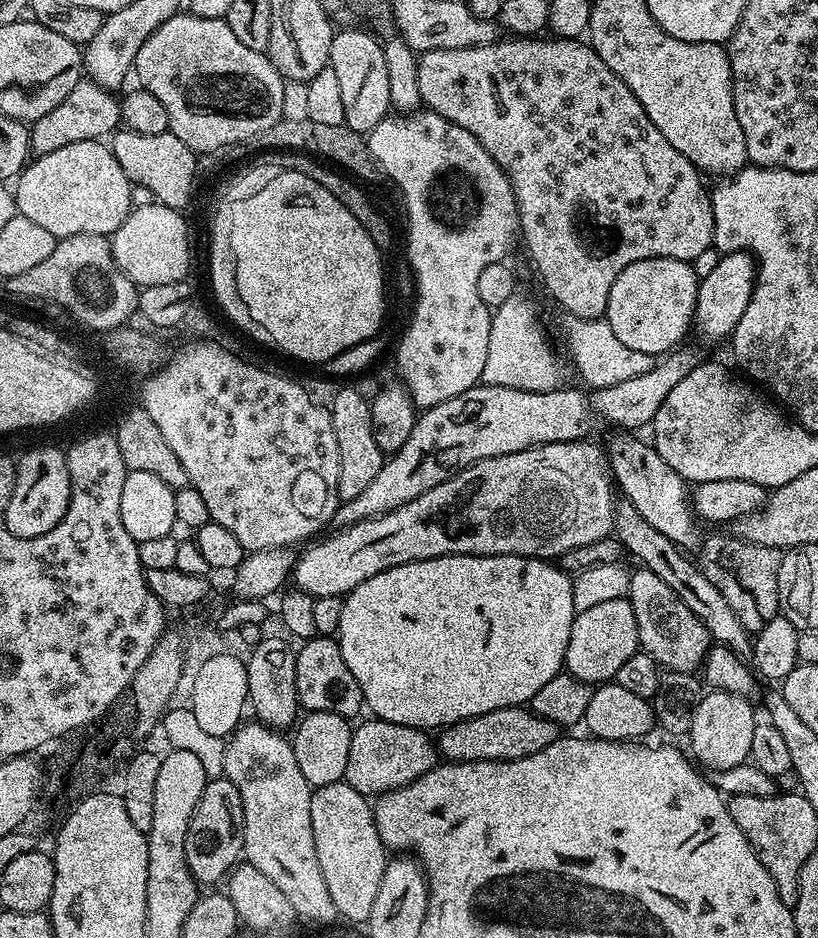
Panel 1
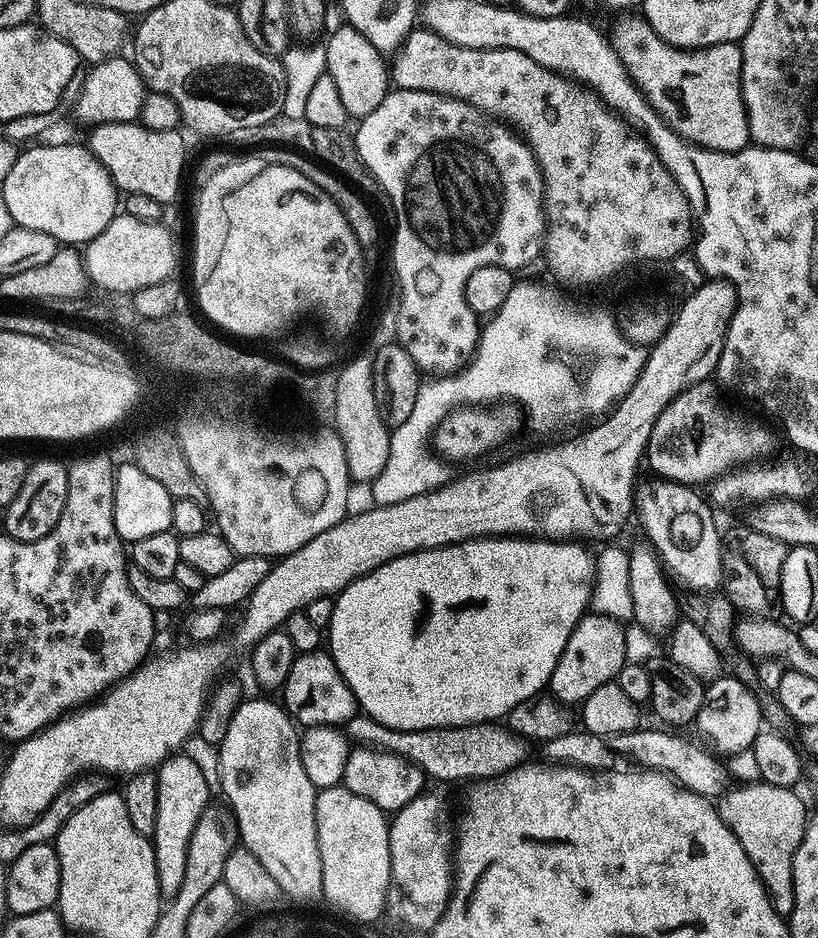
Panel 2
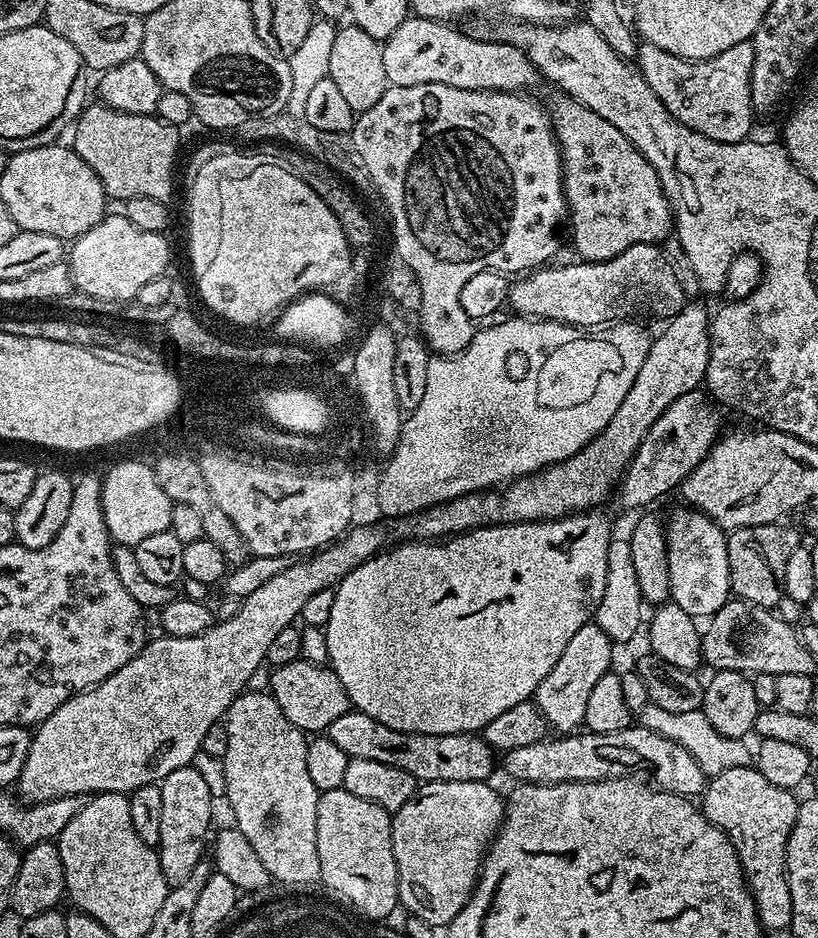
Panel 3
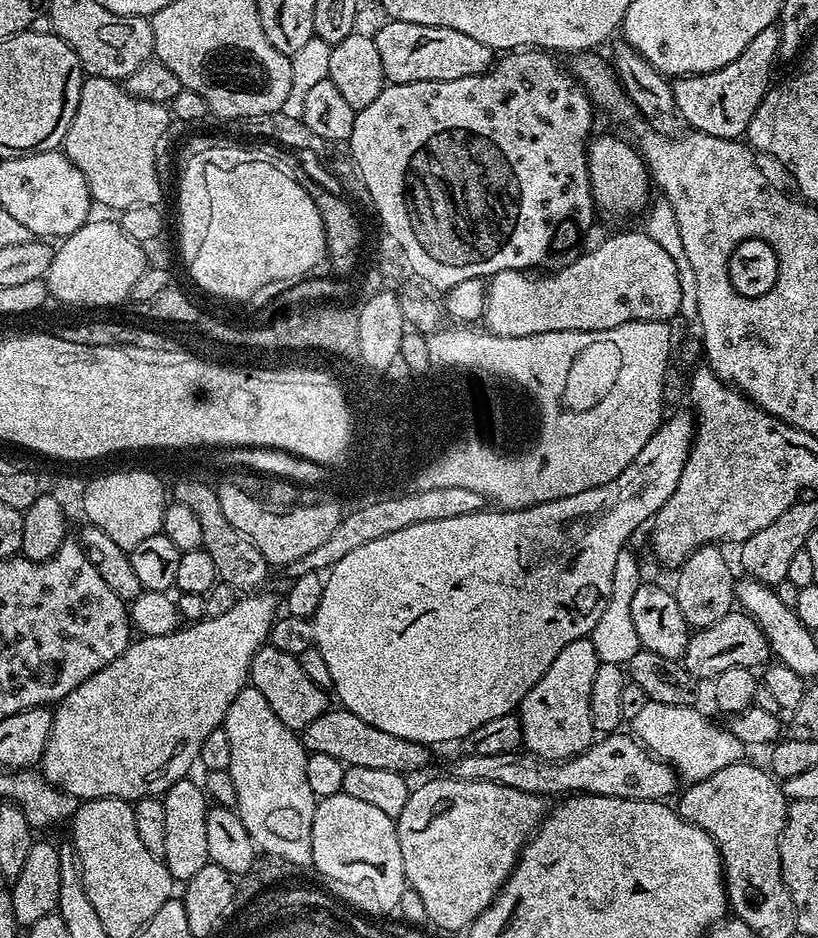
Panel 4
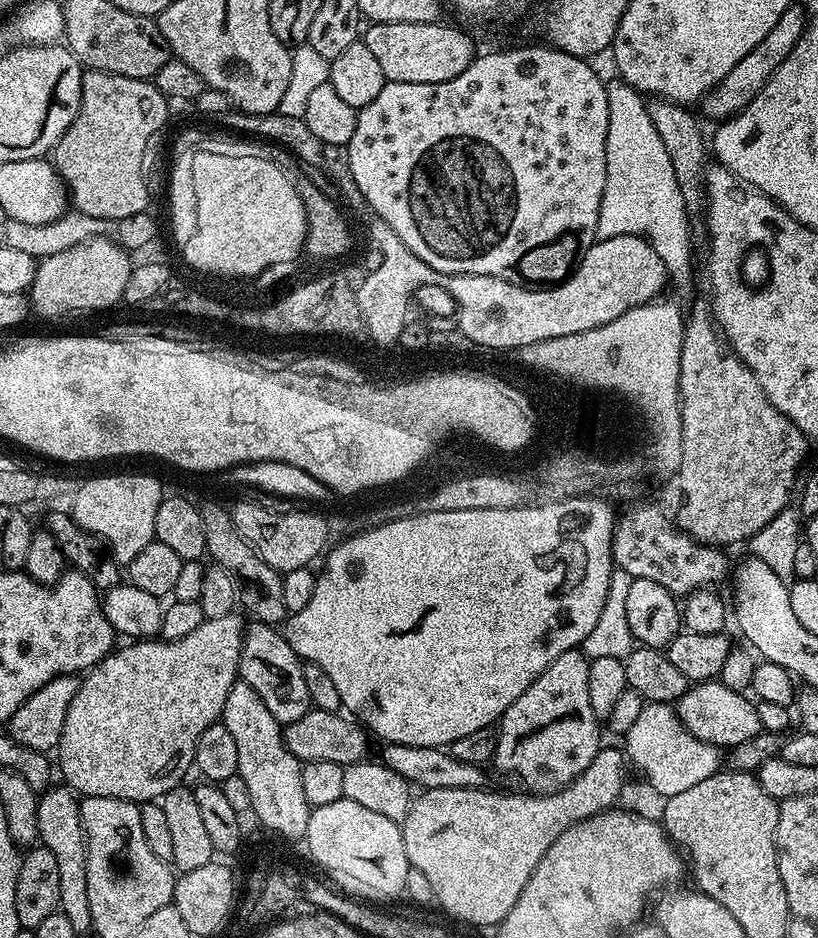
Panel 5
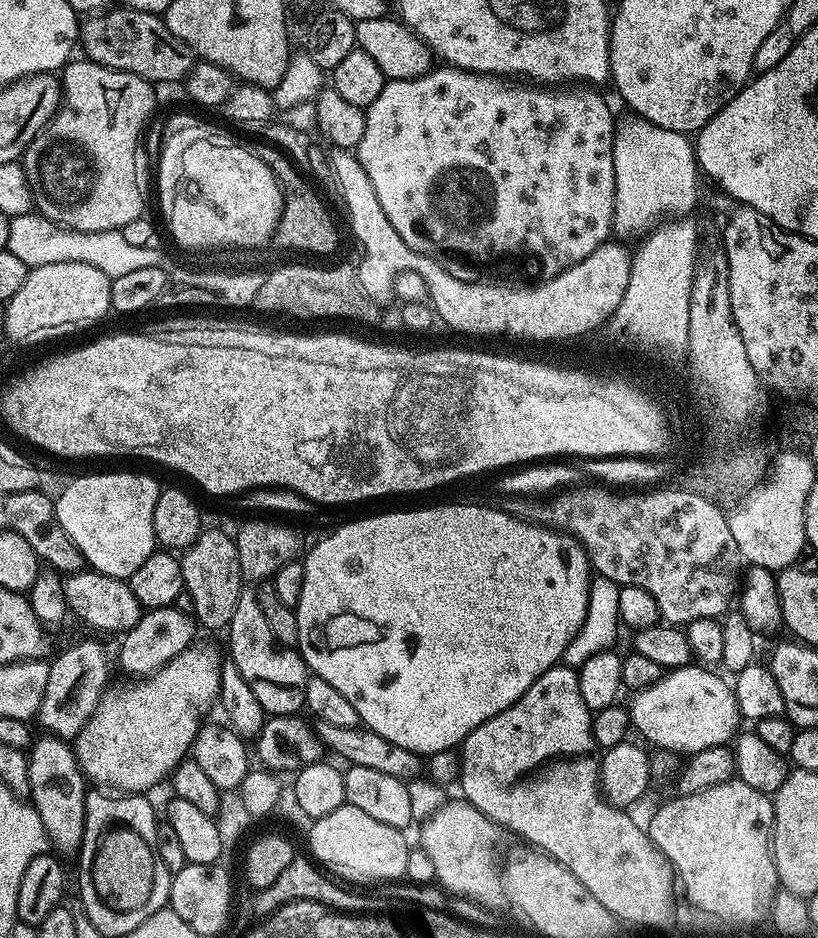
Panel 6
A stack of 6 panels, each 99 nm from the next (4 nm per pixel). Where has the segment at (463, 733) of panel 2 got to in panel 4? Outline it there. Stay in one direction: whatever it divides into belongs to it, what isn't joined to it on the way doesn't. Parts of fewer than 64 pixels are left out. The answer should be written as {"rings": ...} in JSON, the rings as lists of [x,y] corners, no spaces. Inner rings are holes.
{"rings":[[[342,706],[333,707],[323,712],[310,726],[302,729],[304,751],[309,754],[330,754],[330,758],[338,758],[345,766],[371,766],[374,770],[394,770],[401,774],[420,772],[432,756],[429,745],[410,742],[410,738],[397,738],[395,734],[386,734],[386,730],[378,730],[378,726],[370,726],[370,722],[362,722],[358,714],[348,712]]]}

